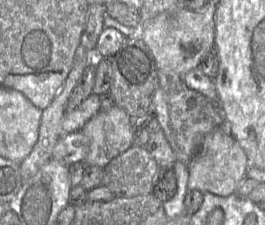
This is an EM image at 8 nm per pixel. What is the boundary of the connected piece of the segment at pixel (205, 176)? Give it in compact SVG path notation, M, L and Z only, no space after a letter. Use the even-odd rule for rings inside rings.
M225 121L221 128L215 128L208 133L188 164L189 179L188 191L199 190L202 193L210 192L214 195L225 197L235 193L249 169L249 160L239 143L228 131Z

